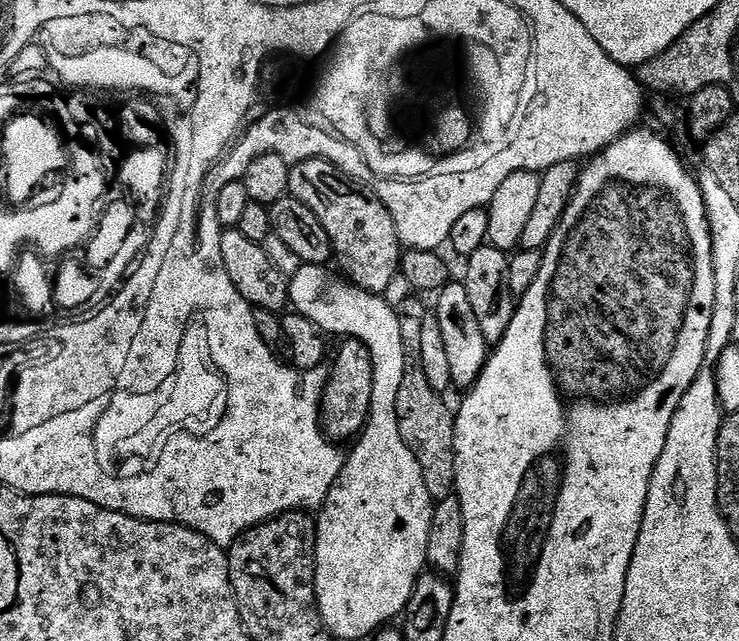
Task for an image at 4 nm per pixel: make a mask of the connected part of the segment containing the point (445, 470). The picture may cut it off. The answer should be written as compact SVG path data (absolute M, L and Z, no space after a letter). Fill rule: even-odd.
M427 386L421 389L420 396L401 394L394 411L406 446L410 446L422 466L426 490L430 490L433 501L439 502L456 491L456 454L452 450L456 422L453 409L444 405L443 395L433 392Z

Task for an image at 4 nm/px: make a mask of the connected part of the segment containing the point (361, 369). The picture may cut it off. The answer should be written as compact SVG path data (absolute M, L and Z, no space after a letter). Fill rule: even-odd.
M348 338L341 344L344 345L332 364L332 376L330 372L324 386L324 399L320 401L320 419L324 435L333 442L348 439L351 441L359 437L373 411L374 362L370 350L361 340Z

